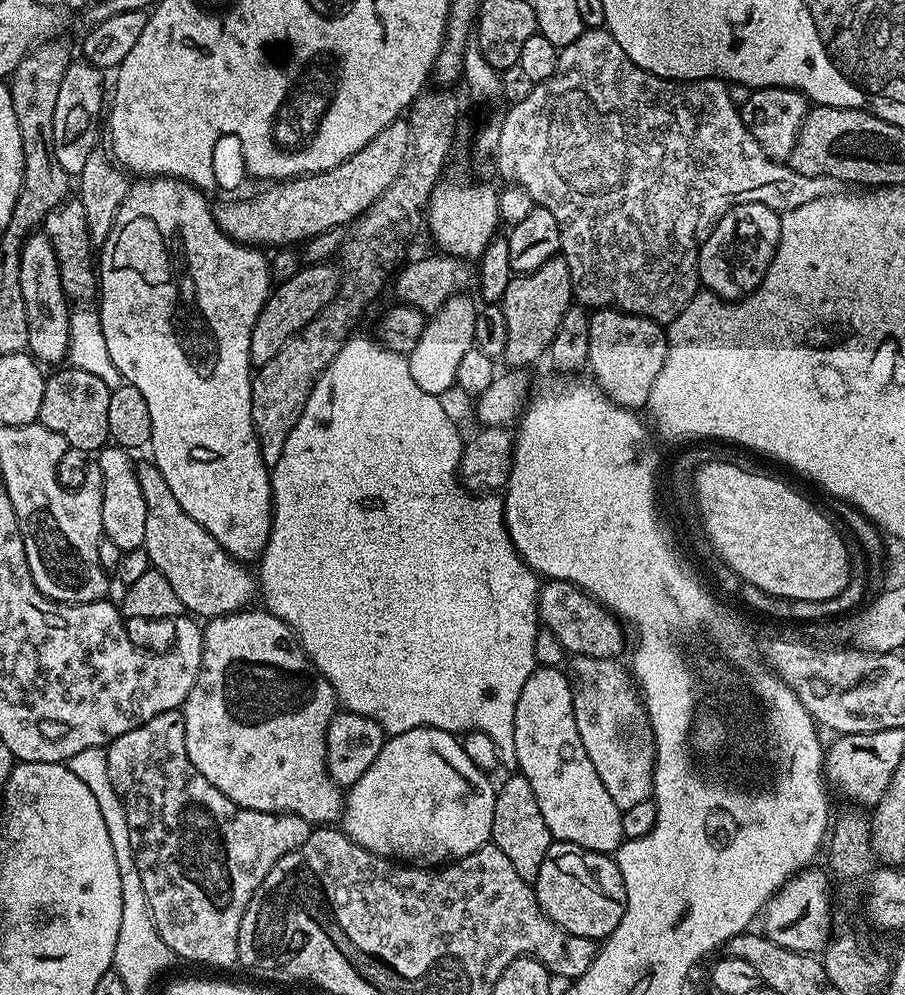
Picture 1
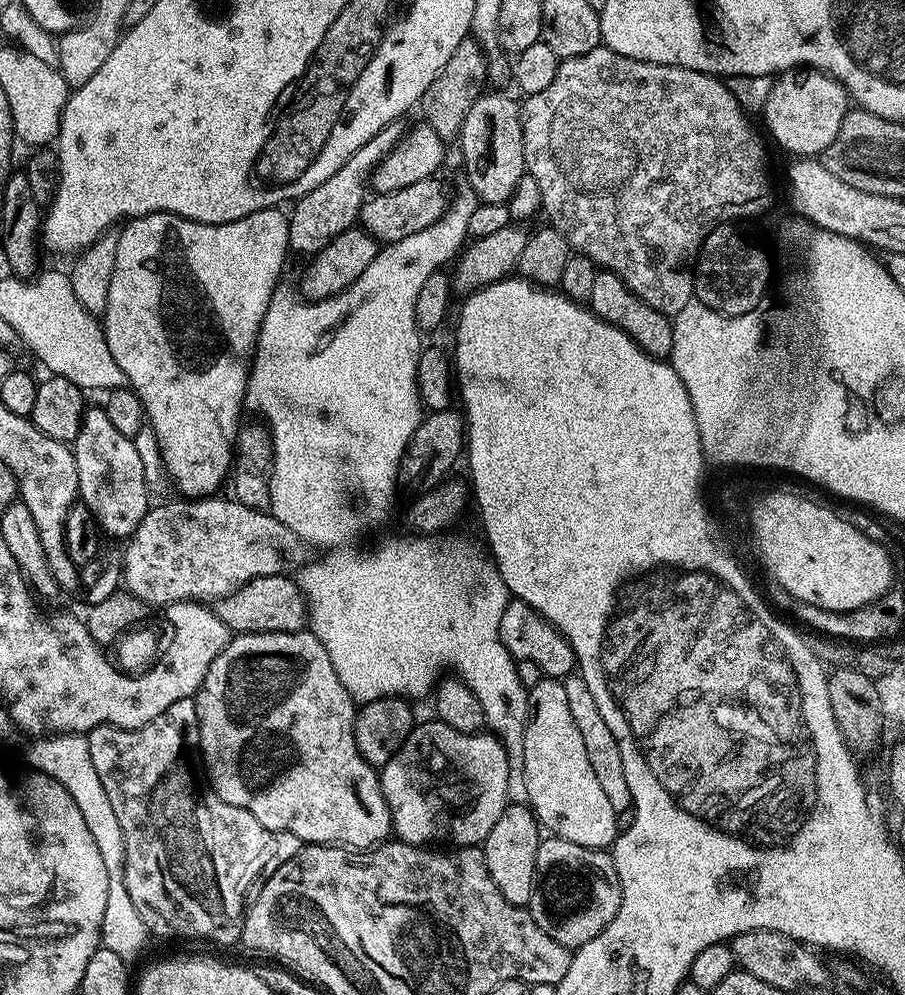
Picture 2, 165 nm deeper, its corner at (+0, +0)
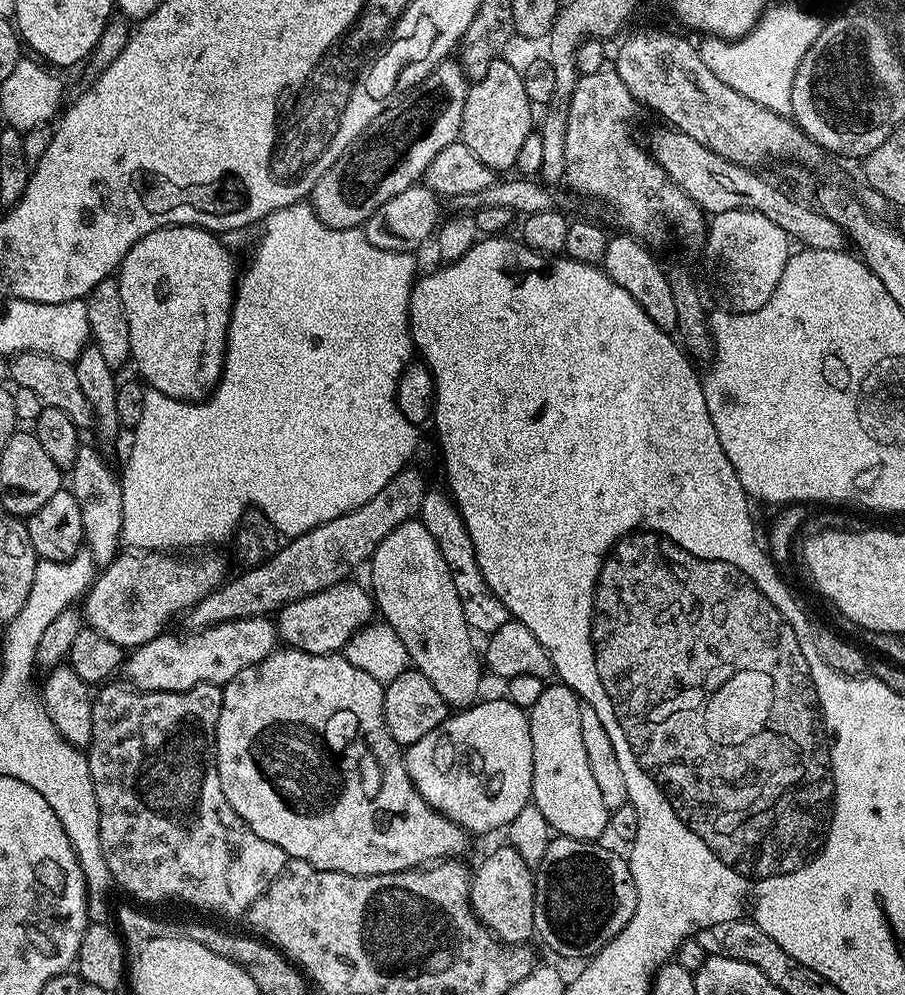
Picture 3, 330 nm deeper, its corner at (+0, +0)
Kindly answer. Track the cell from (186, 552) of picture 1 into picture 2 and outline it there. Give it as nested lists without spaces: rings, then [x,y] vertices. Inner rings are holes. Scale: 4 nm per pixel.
[[[288,574],[254,578],[236,592],[215,601],[214,611],[227,626],[229,633],[302,632],[308,624],[308,601],[300,593],[300,585]]]

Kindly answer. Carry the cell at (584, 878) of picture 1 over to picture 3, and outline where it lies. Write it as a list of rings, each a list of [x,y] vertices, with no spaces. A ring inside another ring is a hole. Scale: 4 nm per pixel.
[[[557,835],[546,850],[546,854],[542,858],[542,862],[535,865],[534,879],[536,881],[536,897],[534,898],[534,922],[536,923],[535,935],[544,939],[544,944],[552,952],[557,952],[560,956],[569,956],[570,959],[576,960],[579,956],[583,958],[591,958],[595,956],[598,950],[602,950],[602,946],[606,946],[613,940],[618,933],[626,926],[626,922],[630,922],[630,918],[636,912],[636,887],[634,886],[634,878],[630,874],[630,866],[627,859],[623,855],[620,856],[616,852],[611,852],[608,848],[603,848],[603,843],[589,842],[587,840],[575,840],[569,836]]]

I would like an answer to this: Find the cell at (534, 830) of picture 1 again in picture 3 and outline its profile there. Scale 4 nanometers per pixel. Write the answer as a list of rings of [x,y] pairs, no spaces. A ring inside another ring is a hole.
[[[511,846],[496,848],[480,865],[476,872],[471,873],[472,889],[470,898],[472,899],[472,910],[477,918],[488,927],[493,936],[502,944],[528,944],[533,939],[536,931],[534,922],[534,898],[536,897],[536,881],[534,879],[533,869],[524,861],[522,854]]]

